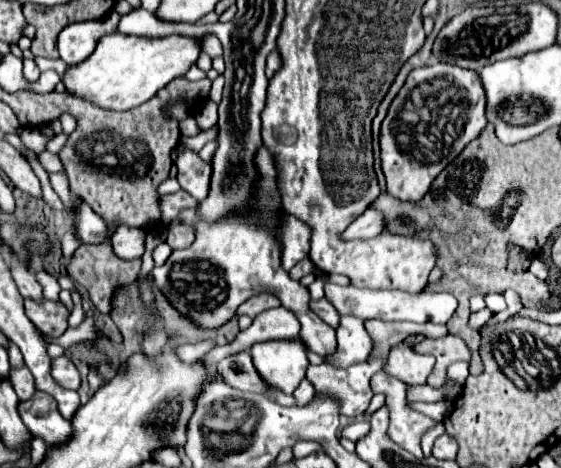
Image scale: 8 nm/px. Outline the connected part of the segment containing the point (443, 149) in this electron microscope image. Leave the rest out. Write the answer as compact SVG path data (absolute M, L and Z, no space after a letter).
M444 62L412 70L404 86L392 100L388 114L380 126L380 162L386 178L386 192L404 202L422 200L432 186L432 180L436 180L436 176L464 150L468 142L478 138L478 134L486 126L484 104L484 88L474 70L464 70L460 66Z

